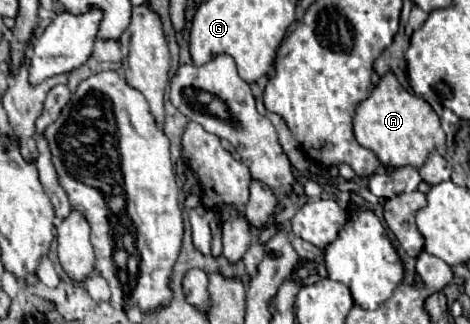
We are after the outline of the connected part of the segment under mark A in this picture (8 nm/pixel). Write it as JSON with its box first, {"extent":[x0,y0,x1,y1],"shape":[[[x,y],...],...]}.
{"extent":[353,73,445,169],"shape":[[[393,73],[381,77],[371,95],[357,105],[353,115],[353,131],[359,145],[369,149],[385,167],[411,165],[419,169],[425,165],[431,149],[445,143],[439,115],[425,99],[405,91]]]}

